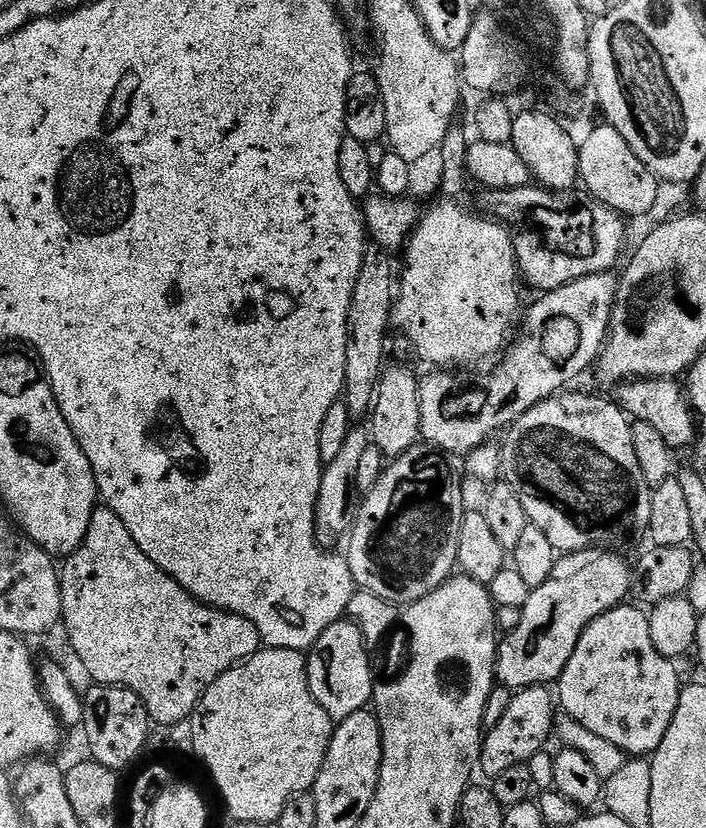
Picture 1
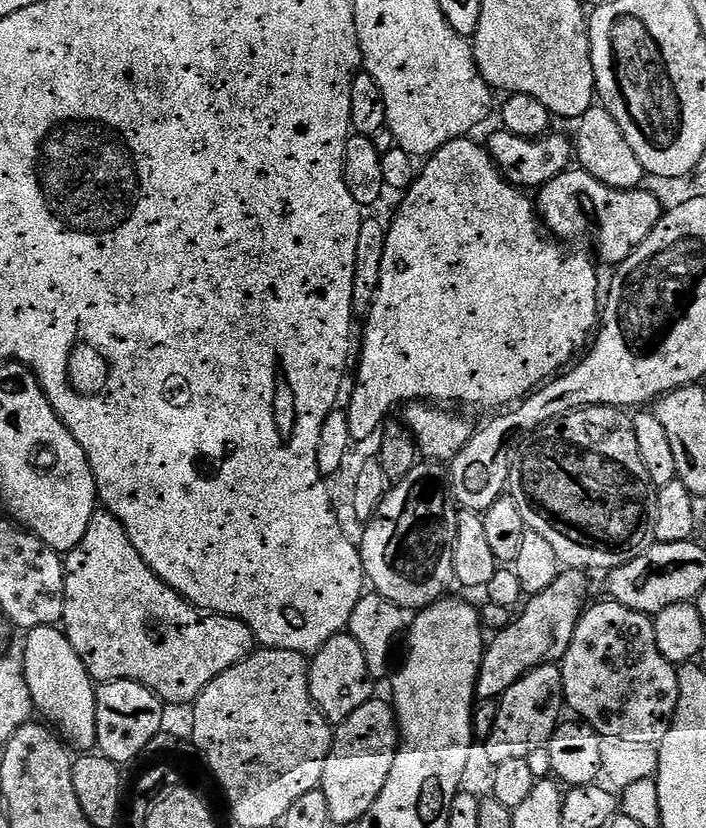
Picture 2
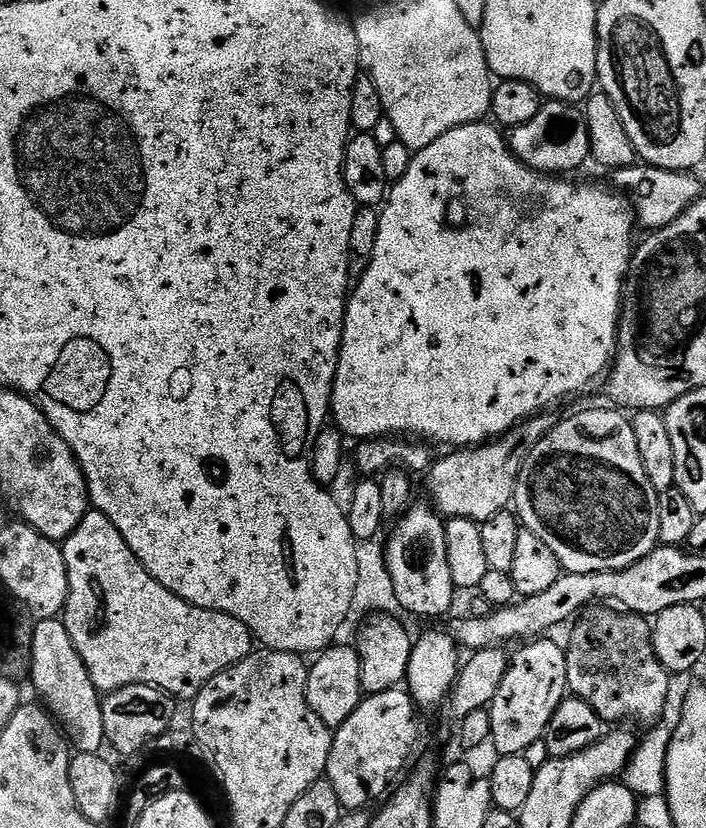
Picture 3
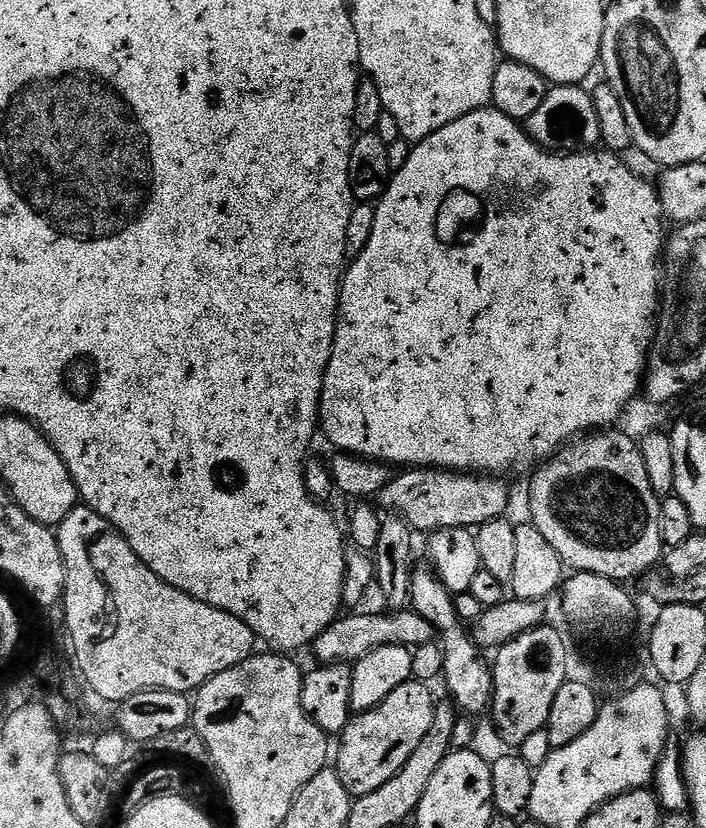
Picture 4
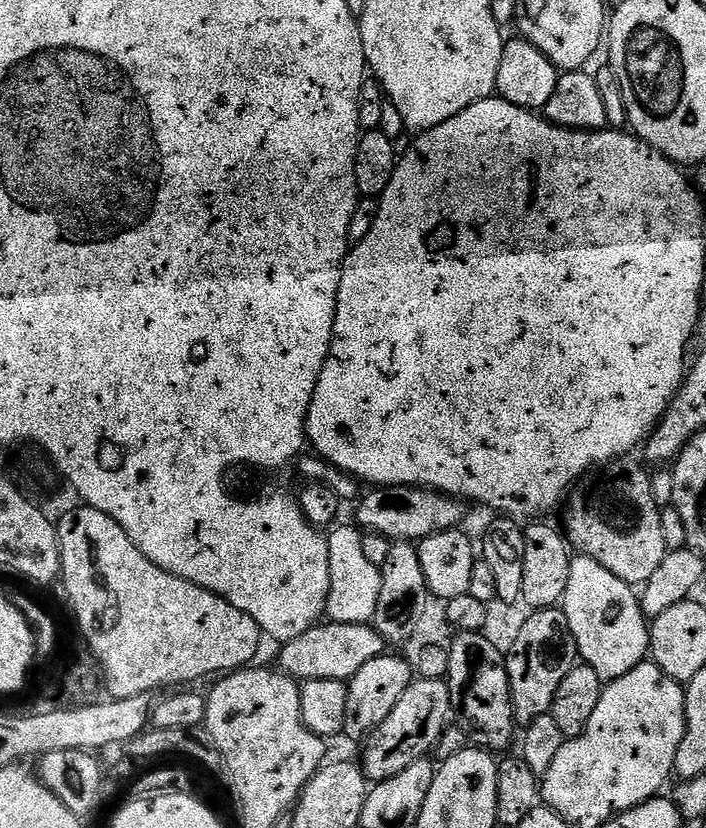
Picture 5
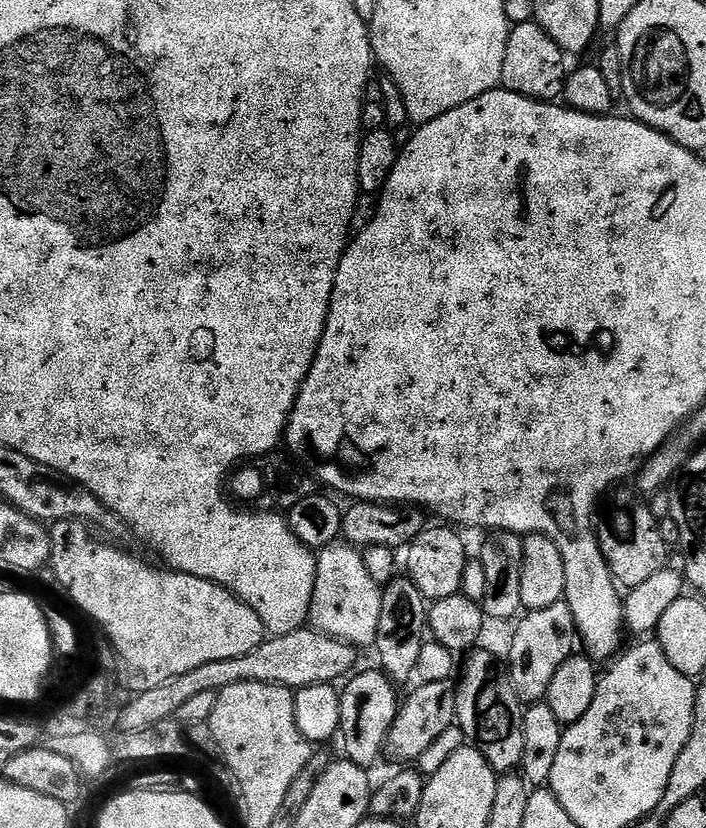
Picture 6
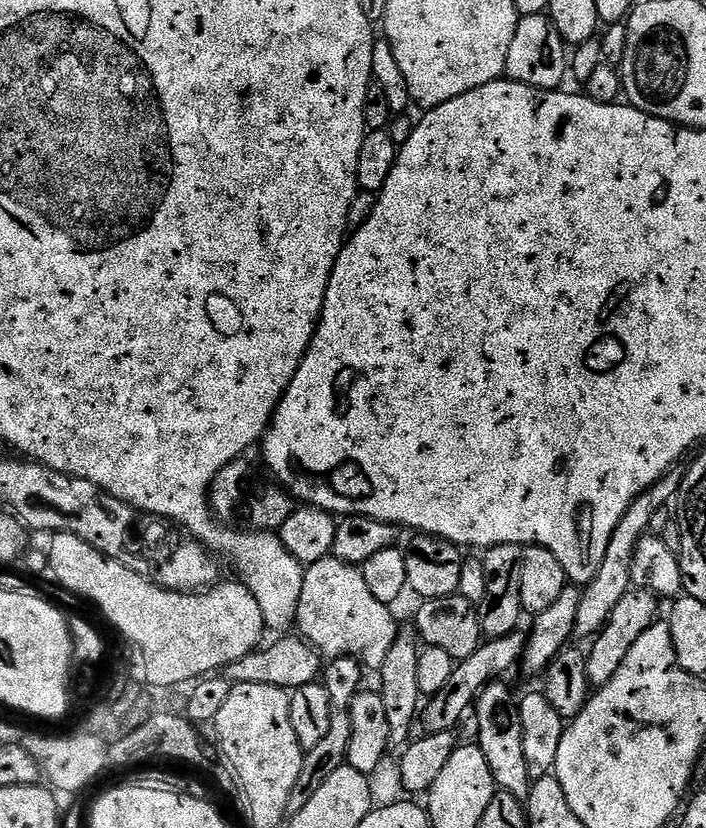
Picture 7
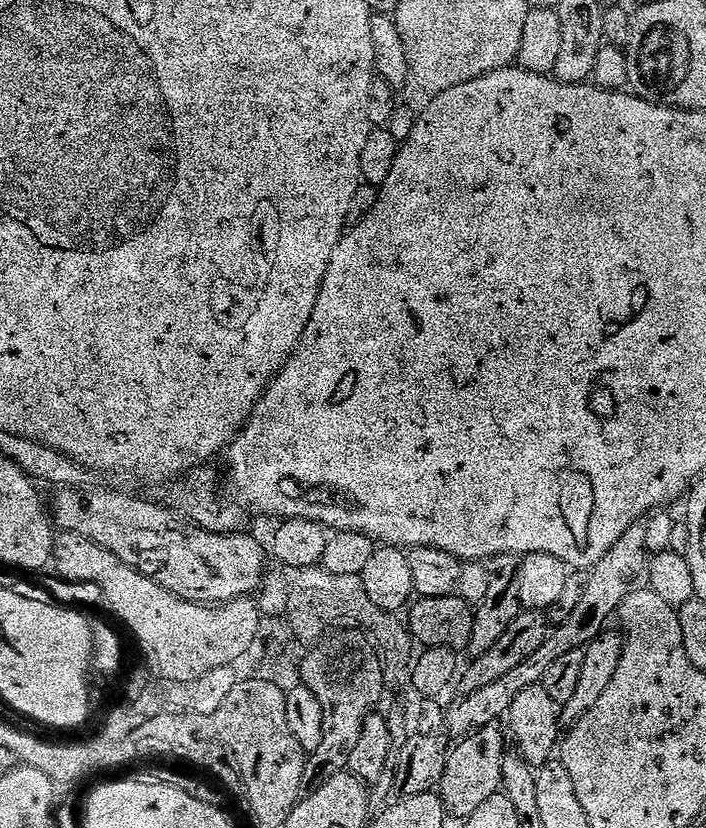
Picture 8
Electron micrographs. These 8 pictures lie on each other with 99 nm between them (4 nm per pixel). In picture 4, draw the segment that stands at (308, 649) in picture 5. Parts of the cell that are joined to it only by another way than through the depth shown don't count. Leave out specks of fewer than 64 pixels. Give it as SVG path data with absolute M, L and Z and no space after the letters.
M387 610L380 614L360 614L353 611L350 616L347 616L347 614L341 615L326 630L322 630L322 634L318 634L318 638L310 645L310 648L311 651L316 651L316 656L320 659L317 661L321 665L346 664L351 666L366 654L370 654L370 650L378 650L378 646L406 646L415 650L429 645L433 638L434 629L422 613L413 610Z

